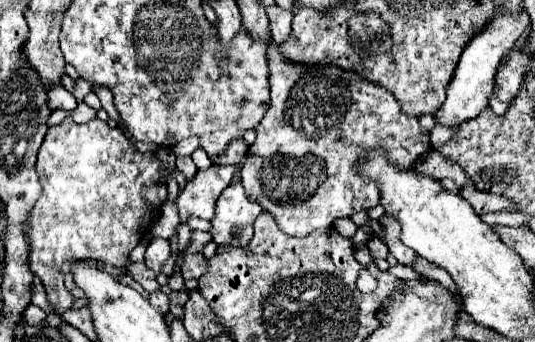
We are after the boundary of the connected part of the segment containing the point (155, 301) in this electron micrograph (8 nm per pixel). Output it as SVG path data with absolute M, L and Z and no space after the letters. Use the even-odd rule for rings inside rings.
M156 291L156 293L150 293L150 305L152 305L156 311L160 311L162 315L166 315L166 313L168 313L170 299L168 299L168 295L166 295L166 293Z

